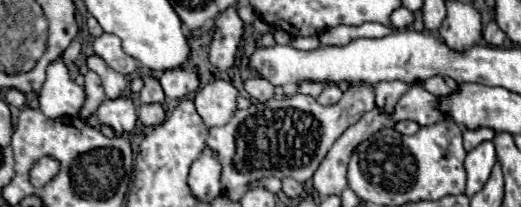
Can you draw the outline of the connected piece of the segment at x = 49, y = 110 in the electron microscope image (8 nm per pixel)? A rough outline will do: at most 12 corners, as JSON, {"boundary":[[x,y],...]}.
{"boundary":[[64,63],[50,65],[38,109],[52,119],[76,117],[84,89]]}

